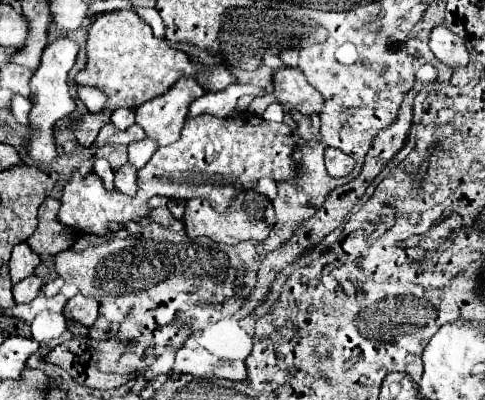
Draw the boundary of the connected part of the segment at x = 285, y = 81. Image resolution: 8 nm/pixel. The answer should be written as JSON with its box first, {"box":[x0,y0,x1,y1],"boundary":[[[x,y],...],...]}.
{"box":[248,67,323,117],"boundary":[[[297,67],[279,69],[273,77],[273,87],[273,93],[253,99],[248,113],[261,117],[271,103],[279,103],[285,107],[285,111],[297,111],[307,117],[323,113],[321,93],[307,83],[305,75]]]}

